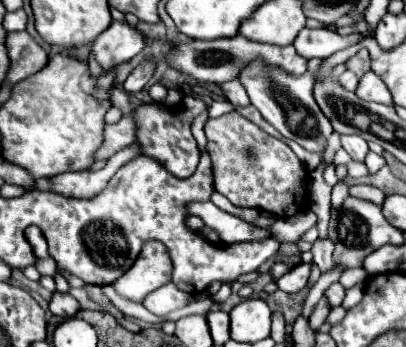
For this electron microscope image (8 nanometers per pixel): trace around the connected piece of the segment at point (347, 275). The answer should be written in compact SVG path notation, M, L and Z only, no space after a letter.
M354 268L354 269L346 269L339 279L339 282L345 289L349 289L355 286L358 283L361 283L366 279L368 273L365 271L364 277L364 268Z

